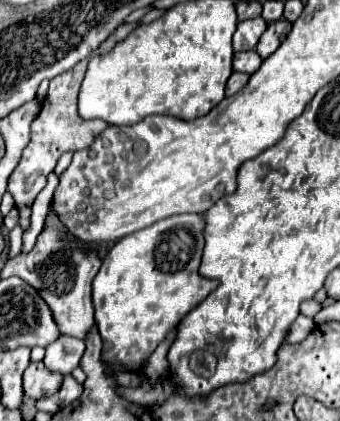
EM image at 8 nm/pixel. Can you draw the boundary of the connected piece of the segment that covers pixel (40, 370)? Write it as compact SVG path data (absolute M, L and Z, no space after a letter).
M31 363L23 375L23 389L29 399L39 401L41 397L49 397L57 393L61 381L63 381L61 373L49 371L43 363Z

